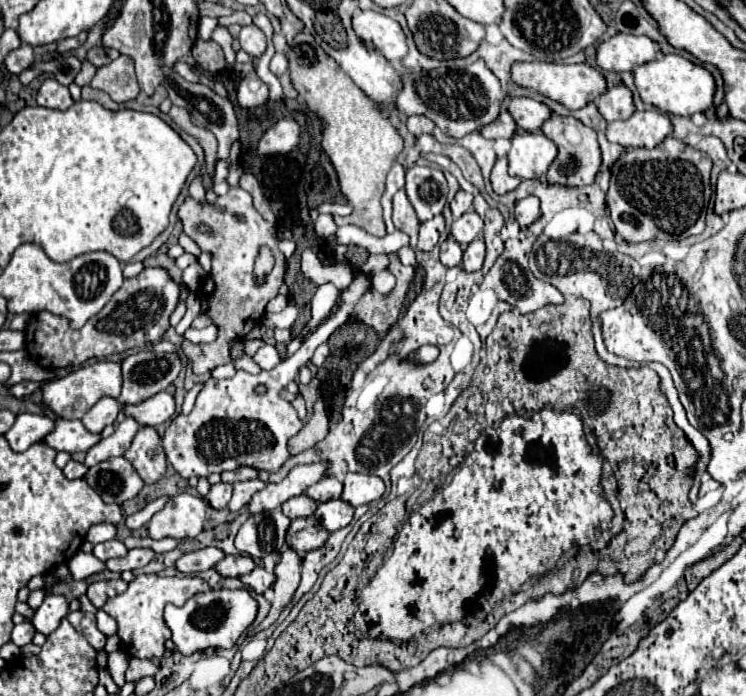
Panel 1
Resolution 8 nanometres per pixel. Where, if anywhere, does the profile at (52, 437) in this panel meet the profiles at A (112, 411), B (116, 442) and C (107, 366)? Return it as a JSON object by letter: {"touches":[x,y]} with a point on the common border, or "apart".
{"A":{"touches":[88,429]},"B":{"touches":[93,445]},"C":{"touches":[68,419]}}

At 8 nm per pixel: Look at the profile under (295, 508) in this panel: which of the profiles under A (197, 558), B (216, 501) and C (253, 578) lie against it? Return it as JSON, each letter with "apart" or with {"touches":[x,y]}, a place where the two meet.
{"A":"apart","B":"apart","C":"apart"}

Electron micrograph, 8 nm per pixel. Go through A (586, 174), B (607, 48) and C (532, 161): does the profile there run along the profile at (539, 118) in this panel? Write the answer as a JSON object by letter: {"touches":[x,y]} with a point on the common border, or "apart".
{"A":{"touches":[545,121]},"B":"apart","C":{"touches":[529,131]}}

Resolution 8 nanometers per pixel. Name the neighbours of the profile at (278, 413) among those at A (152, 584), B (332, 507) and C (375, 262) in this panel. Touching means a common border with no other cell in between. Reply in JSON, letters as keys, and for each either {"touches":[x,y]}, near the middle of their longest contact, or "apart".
{"A":"apart","B":"apart","C":{"touches":[364,272]}}

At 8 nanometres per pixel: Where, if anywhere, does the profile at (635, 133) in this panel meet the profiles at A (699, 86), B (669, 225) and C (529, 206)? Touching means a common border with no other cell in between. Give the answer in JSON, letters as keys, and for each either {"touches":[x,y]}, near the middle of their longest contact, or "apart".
{"A":{"touches":[657,110]},"B":{"touches":[648,147]},"C":"apart"}

